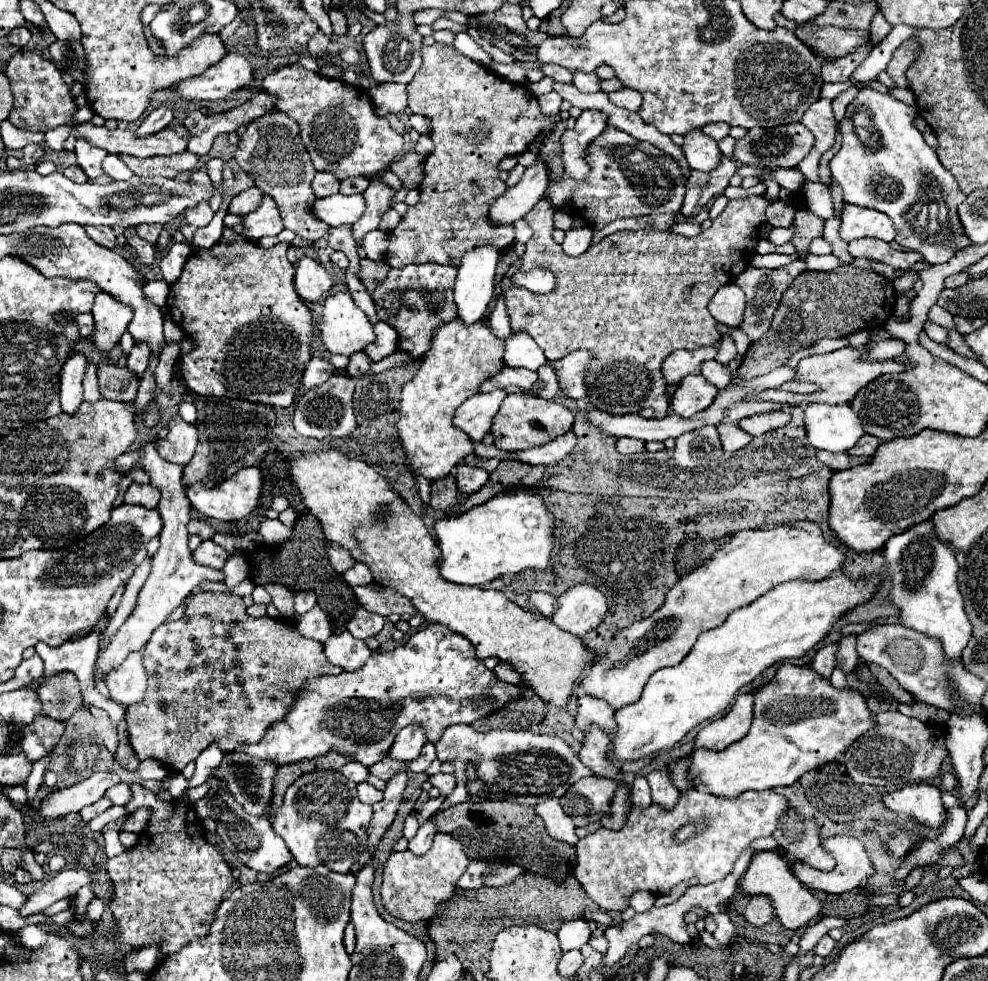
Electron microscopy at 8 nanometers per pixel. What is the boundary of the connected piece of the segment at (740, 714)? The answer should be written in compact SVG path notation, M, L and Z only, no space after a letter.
M738 694L728 714L710 722L698 732L694 740L694 750L706 748L720 752L730 744L734 744L736 740L742 740L752 724L752 702L754 702L752 694Z

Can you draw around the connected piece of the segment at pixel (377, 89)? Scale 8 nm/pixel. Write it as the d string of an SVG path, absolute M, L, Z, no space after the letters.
M380 84L372 86L368 90L376 116L386 116L386 114L404 114L406 110L406 86L404 84Z

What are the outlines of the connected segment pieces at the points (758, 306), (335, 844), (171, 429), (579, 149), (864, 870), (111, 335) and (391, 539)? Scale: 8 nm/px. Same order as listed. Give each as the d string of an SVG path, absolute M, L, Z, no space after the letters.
M794 260L786 266L780 266L776 270L766 270L766 268L754 268L754 266L748 266L734 282L744 290L746 294L746 308L744 308L744 319L740 324L740 330L742 330L751 340L751 343L758 341L768 330L772 324L774 314L776 312L776 306L782 298L782 292L792 284L792 280L806 270L806 264L804 260Z
M316 770L316 772L300 776L286 790L284 804L272 818L272 828L278 836L284 838L288 850L292 852L294 860L300 866L316 868L318 864L326 864L334 872L350 872L352 866L360 860L360 854L364 854L368 846L368 826L370 826L372 814L374 814L372 806L358 800L356 784L352 780L344 778L340 772L334 772L334 770Z
M174 416L164 428L160 428L156 446L162 458L184 466L186 462L190 462L198 446L198 428L194 424L188 424L180 416Z
M584 110L578 118L572 130L566 130L562 134L562 164L564 172L576 180L584 182L588 176L588 146L592 144L594 138L602 134L606 128L606 114L596 112L596 110Z
M832 836L832 838L822 840L822 846L826 850L830 850L830 854L834 856L834 860L836 860L834 870L820 872L820 870L808 866L806 862L800 862L800 860L792 862L792 872L796 874L796 878L806 888L810 888L810 890L822 890L822 892L830 892L830 894L842 894L842 892L848 892L852 888L862 886L862 880L866 880L874 872L872 862L870 862L870 858L866 854L866 848L864 848L864 844L858 838L852 838L852 836Z
M100 292L96 294L92 316L96 324L96 332L92 338L94 344L98 350L110 352L120 336L126 332L126 326L132 320L132 308L110 298L108 292Z
M324 450L288 460L288 474L308 510L320 520L324 536L350 550L354 560L368 564L378 584L408 596L428 622L444 624L466 636L476 648L476 658L498 656L500 660L510 660L522 680L544 702L554 706L568 702L572 688L580 682L582 668L590 660L582 642L554 626L548 618L522 610L500 590L446 582L438 574L440 550L422 518L412 512L404 498L372 466L362 460L350 460L338 450Z

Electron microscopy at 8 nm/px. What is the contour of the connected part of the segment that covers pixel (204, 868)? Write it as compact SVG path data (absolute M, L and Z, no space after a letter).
M132 784L132 800L126 808L148 806L152 818L140 834L140 844L120 856L108 858L106 870L114 882L110 910L118 922L116 958L128 950L160 942L164 954L178 952L194 938L208 934L222 894L232 886L232 870L216 846L204 844L204 828L190 804L160 802L154 792Z

